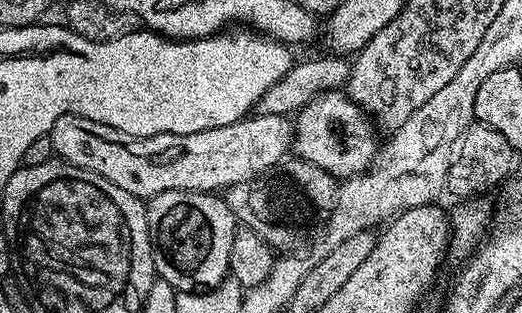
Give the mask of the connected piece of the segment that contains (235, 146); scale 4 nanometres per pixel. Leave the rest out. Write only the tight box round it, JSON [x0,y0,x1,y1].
[48,113,293,201]

